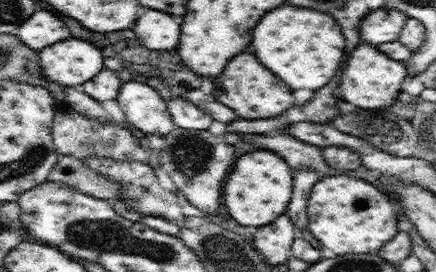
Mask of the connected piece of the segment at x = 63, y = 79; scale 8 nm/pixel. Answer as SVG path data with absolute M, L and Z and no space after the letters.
M81 39L53 43L53 47L44 47L38 54L45 77L66 87L83 85L107 67L101 51Z

